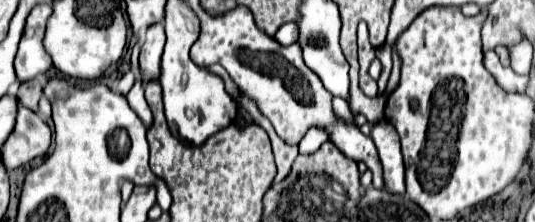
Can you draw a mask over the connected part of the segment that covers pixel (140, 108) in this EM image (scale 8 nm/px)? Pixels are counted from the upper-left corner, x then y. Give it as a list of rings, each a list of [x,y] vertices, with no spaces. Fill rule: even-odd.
[[[137,79],[133,89],[127,93],[127,101],[131,105],[131,109],[139,115],[139,119],[145,123],[145,127],[151,127],[153,125],[153,115],[151,115],[151,109],[145,101],[145,95],[143,95],[143,83]]]

